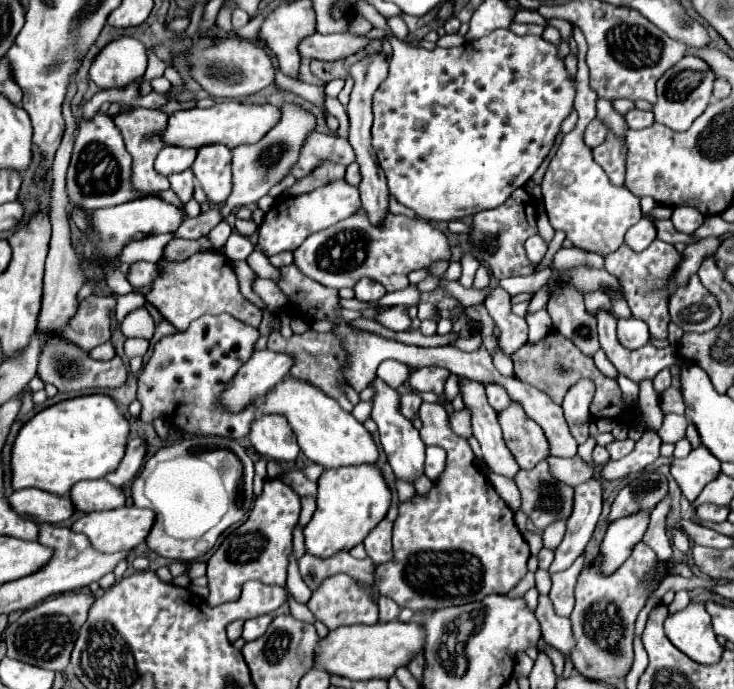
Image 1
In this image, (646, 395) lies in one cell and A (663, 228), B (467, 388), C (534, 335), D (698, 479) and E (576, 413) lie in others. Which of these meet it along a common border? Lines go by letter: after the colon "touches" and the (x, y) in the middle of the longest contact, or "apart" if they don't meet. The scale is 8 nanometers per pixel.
A: apart
B: apart
C: apart
D: apart
E: apart

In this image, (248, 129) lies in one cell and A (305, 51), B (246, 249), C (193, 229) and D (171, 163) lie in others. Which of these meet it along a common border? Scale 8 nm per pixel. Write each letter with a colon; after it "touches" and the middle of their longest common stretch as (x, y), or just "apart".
A: apart
B: apart
C: apart
D: touches (179, 146)

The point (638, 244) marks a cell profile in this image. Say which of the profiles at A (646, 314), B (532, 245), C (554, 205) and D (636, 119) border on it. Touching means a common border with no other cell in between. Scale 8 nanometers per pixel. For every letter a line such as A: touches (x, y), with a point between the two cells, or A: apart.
A: touches (642, 249)
B: apart
C: touches (630, 227)
D: apart

